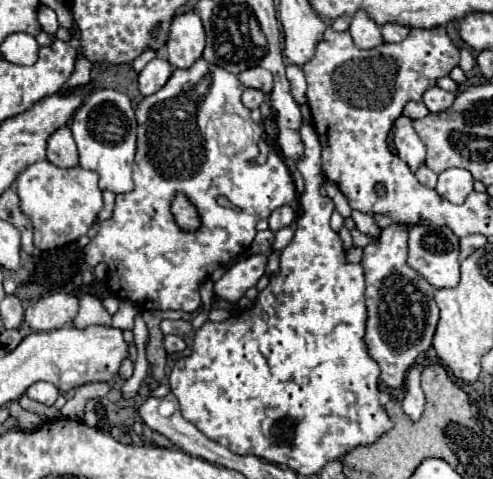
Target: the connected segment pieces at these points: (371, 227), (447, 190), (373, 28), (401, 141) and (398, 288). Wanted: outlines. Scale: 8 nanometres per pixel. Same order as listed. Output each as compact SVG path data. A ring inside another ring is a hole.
M352 210L352 220L356 222L356 228L358 228L360 232L364 232L366 236L378 236L378 234L380 234L380 228L376 226L376 222L374 222L372 216L362 214L362 212L358 212L358 210Z
M448 168L438 174L436 192L452 204L462 204L466 200L466 196L472 192L472 182L474 182L474 178L468 170Z
M356 12L352 18L350 18L350 36L354 40L354 44L358 48L364 48L364 50L370 50L378 44L382 44L382 34L380 34L380 26L372 20L372 16L368 12Z
M400 116L392 126L392 136L394 136L394 148L398 156L410 166L412 172L416 172L418 166L424 162L426 144L422 144L420 136L414 132L412 120Z
M394 222L386 226L376 240L376 244L368 244L364 248L364 276L366 276L366 306L368 306L368 322L366 322L366 346L370 356L378 362L382 374L380 380L390 388L400 388L406 376L406 370L414 364L416 356L432 346L432 336L438 322L438 306L434 302L434 288L428 284L424 276L420 276L414 268L408 266L408 230L404 222Z

